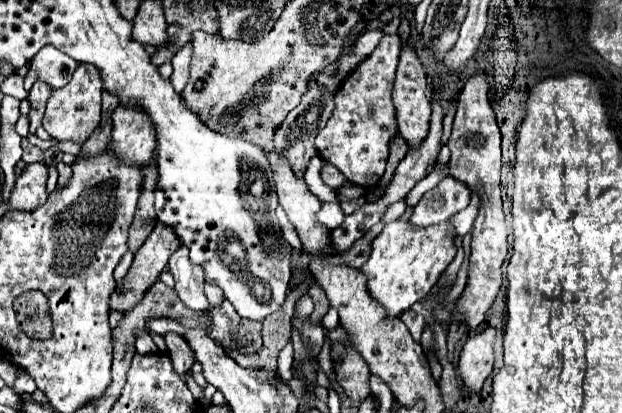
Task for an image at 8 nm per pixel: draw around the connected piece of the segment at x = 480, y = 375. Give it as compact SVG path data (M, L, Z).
M486 328L480 334L474 334L466 340L460 360L458 360L458 372L464 382L464 386L472 394L482 392L482 384L492 372L494 364L494 340L496 340L496 330Z

